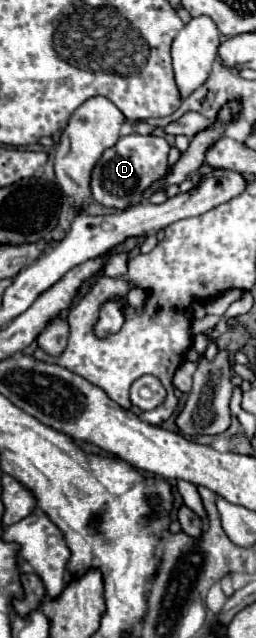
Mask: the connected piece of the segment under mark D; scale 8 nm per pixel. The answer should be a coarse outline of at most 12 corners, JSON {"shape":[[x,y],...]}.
{"shape":[[131,134],[103,152],[93,198],[127,210],[169,168],[161,136]]}

